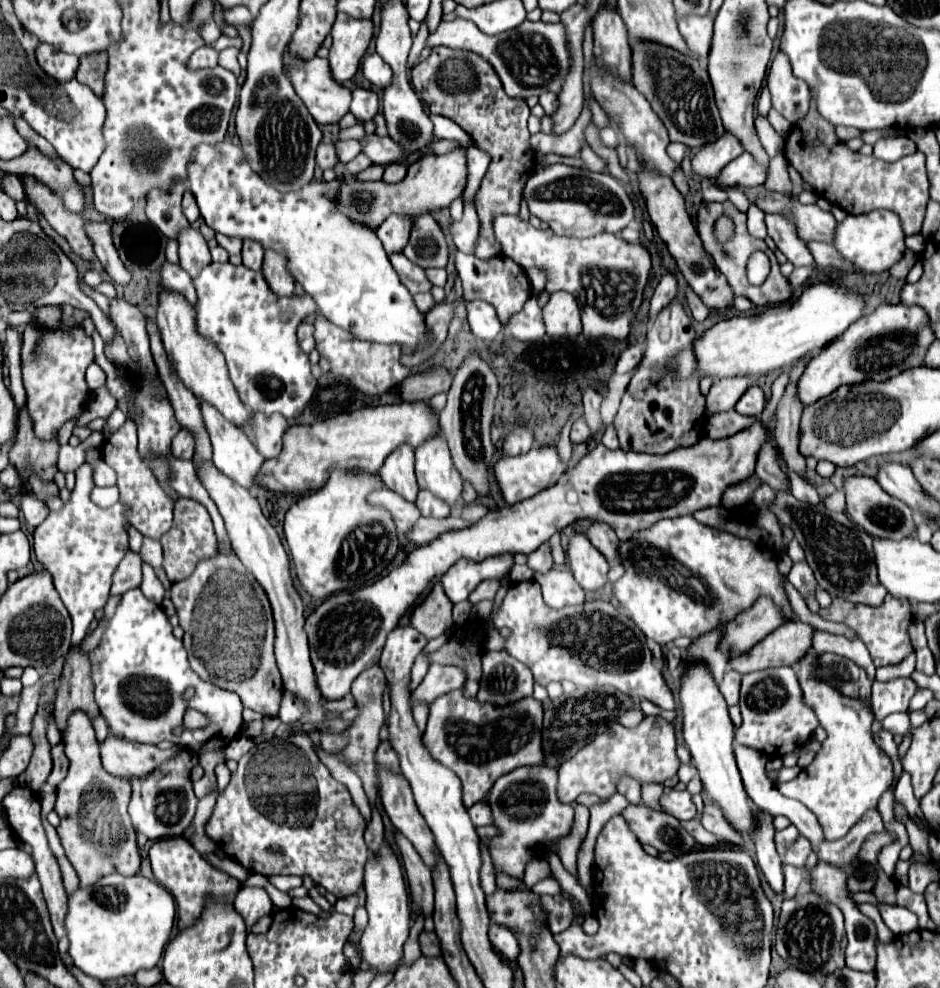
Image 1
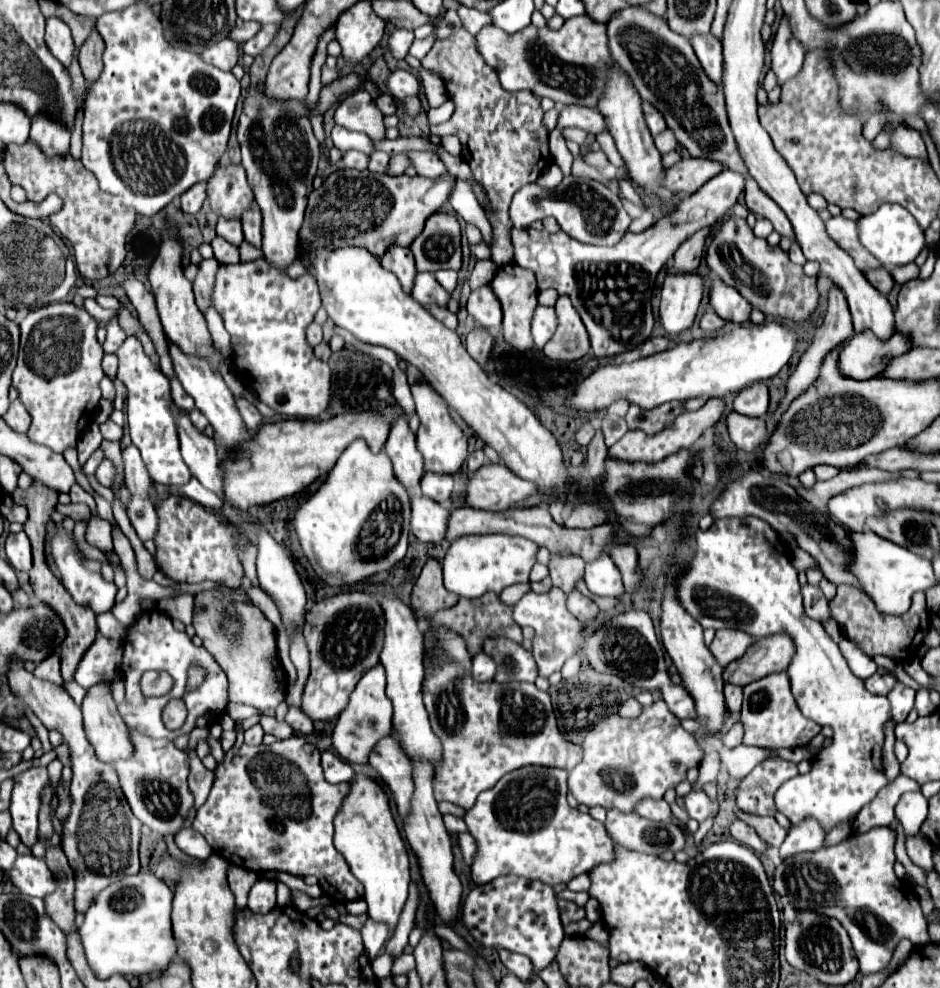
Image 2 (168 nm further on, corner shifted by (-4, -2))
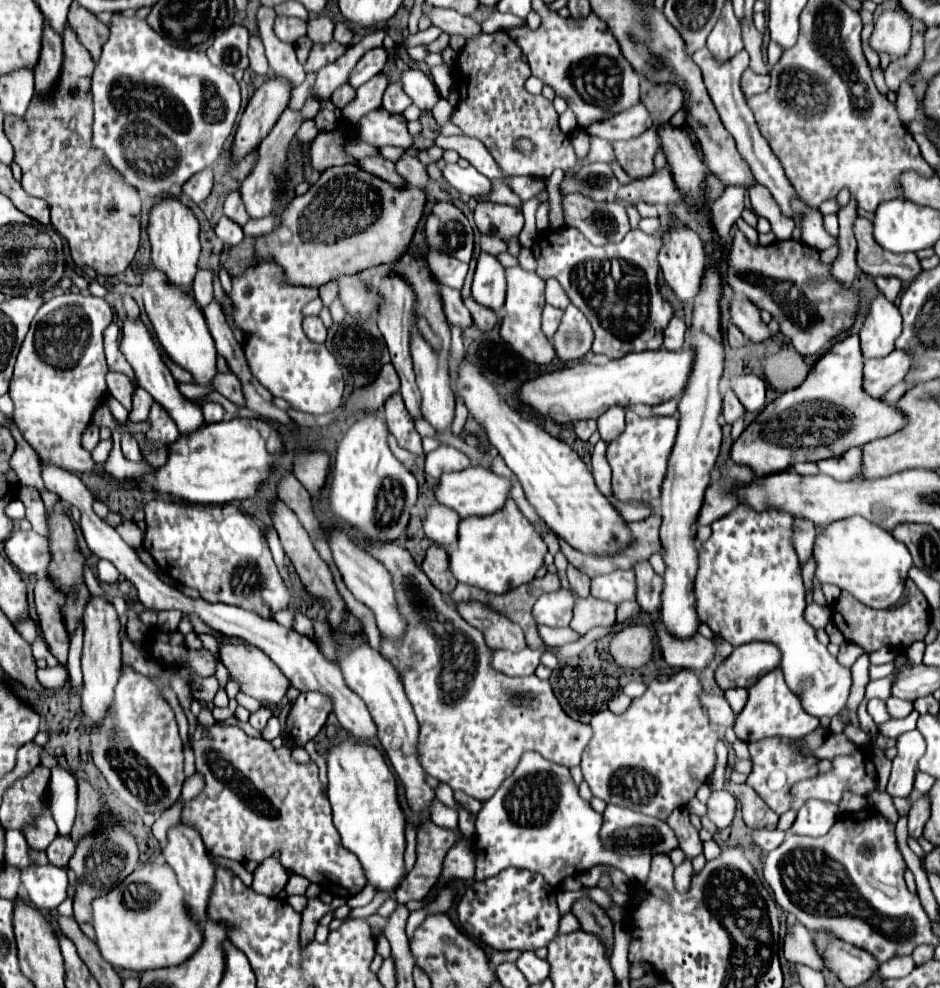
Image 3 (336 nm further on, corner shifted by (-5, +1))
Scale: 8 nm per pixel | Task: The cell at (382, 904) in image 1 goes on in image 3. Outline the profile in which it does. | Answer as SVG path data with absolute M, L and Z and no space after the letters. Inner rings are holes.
M339 741L333 743L327 753L327 773L329 773L329 801L333 807L333 823L341 835L341 845L355 853L365 871L367 883L373 883L377 893L393 891L405 877L405 819L397 801L397 779L389 771L383 753L365 743Z

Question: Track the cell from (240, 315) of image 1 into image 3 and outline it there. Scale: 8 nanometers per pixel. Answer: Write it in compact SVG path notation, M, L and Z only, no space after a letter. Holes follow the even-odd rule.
M261 263L233 277L233 319L245 333L243 351L253 377L273 395L285 399L293 409L323 415L341 405L343 375L325 345L309 341L303 333L303 307L319 297L319 289L285 283L285 271L277 263Z

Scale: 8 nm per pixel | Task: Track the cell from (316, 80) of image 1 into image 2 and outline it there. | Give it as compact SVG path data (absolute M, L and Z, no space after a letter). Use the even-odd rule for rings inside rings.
M357 90L344 98L334 110L334 120L348 130L368 134L372 140L384 140L384 114L380 114L366 90Z

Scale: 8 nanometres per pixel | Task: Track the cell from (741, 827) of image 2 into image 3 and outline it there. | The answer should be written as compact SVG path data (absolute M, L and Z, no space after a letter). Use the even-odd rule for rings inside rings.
M775 829L775 831L753 831L751 837L753 837L753 841L755 841L763 851L769 853L769 851L777 849L777 847L783 843L785 833L779 831L779 829Z

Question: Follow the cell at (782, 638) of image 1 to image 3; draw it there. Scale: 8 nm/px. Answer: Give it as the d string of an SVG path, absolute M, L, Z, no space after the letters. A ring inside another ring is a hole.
M753 641L735 647L733 653L721 661L715 671L717 685L725 691L731 687L749 687L761 675L777 669L781 663L781 651L773 643Z

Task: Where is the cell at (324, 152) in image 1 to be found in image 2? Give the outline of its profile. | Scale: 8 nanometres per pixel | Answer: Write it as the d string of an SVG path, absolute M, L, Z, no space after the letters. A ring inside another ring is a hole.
M350 150L350 152L344 152L342 156L342 162L344 166L348 168L356 168L356 170L364 170L368 166L368 154L362 154L362 152L356 152L356 150Z

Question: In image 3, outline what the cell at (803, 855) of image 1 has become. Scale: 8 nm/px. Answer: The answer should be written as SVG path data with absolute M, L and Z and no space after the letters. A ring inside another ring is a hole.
M807 801L799 813L795 823L791 825L789 833L793 835L807 835L807 837L821 837L825 835L839 817L839 807L823 801Z

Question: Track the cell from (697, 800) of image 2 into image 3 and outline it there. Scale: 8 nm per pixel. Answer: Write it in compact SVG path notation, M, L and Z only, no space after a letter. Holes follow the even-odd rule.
M725 789L713 791L709 795L709 799L707 799L707 817L719 829L723 829L723 827L727 827L733 821L735 807L737 807L737 801L735 801L735 797L729 791L725 791Z

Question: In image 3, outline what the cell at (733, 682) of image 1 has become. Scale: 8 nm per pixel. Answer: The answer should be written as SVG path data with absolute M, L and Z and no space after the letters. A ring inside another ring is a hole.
M727 689L725 691L725 699L729 701L729 705L733 707L733 713L741 713L741 709L747 703L747 691L745 689Z

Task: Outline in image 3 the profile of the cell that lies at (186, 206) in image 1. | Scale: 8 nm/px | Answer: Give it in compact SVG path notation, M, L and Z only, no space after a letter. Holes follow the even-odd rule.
M205 169L199 175L193 175L193 179L189 179L189 183L185 183L183 193L193 203L201 203L201 201L205 201L209 197L211 185L213 185L213 173L211 173L211 169Z

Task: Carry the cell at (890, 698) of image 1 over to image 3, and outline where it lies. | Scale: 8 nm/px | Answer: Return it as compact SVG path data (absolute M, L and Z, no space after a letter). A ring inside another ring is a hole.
M889 697L887 699L887 709L891 713L891 717L895 719L903 719L907 717L911 711L913 711L913 703L911 701L905 701L905 699L897 699L897 697Z

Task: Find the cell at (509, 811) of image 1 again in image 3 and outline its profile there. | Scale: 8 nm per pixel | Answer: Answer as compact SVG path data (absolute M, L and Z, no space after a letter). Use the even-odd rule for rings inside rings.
M529 751L475 817L475 879L483 881L507 867L523 867L541 873L551 887L559 887L569 875L597 865L611 865L641 885L649 873L651 855L625 857L607 849L599 837L601 823L603 817L579 797L569 769Z

